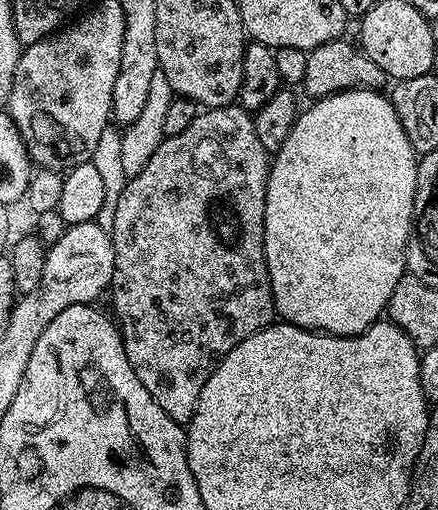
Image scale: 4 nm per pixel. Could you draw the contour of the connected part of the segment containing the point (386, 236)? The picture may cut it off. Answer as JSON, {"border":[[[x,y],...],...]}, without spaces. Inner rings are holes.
{"border":[[[349,89],[343,93],[334,93],[330,97],[317,98],[307,109],[305,106],[299,112],[288,139],[284,139],[284,147],[280,147],[280,151],[273,154],[270,162],[264,207],[264,255],[274,296],[274,308],[285,324],[312,329],[316,333],[330,333],[334,337],[355,337],[386,313],[386,305],[392,299],[392,287],[396,287],[402,274],[407,272],[406,244],[410,242],[414,219],[418,163],[419,158],[412,143],[408,143],[408,135],[404,135],[404,127],[400,127],[394,105],[385,92],[376,89]]]}

